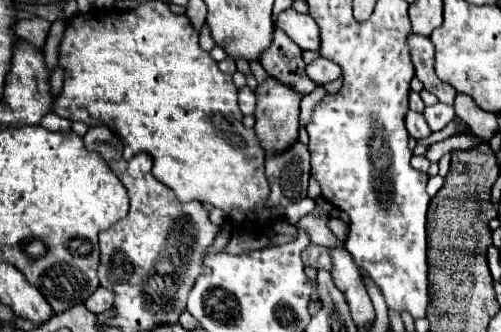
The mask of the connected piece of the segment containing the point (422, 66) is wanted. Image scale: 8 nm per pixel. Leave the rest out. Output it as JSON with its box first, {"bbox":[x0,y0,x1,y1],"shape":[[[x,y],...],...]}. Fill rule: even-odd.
{"bbox":[408,34,456,106],"shape":[[[412,34],[408,38],[408,46],[410,46],[412,62],[416,68],[416,76],[420,76],[424,88],[428,92],[432,92],[434,96],[438,96],[440,102],[452,106],[454,98],[456,98],[456,90],[452,86],[444,84],[442,80],[438,80],[438,76],[434,72],[434,44],[430,42],[430,38]]]}

